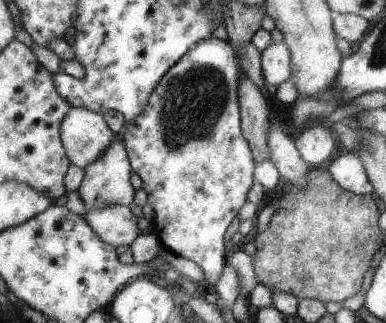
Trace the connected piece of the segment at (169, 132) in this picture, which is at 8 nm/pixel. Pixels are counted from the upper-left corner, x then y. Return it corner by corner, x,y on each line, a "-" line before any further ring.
214,36
200,40
157,84
142,114
130,120
124,140
133,172
142,179
141,188
146,191
147,203
154,209
155,233
168,252
198,264
210,286
218,284
226,268
226,230
244,206
252,182
256,182
252,176
253,150
241,127
238,85
242,72
241,62
228,40

